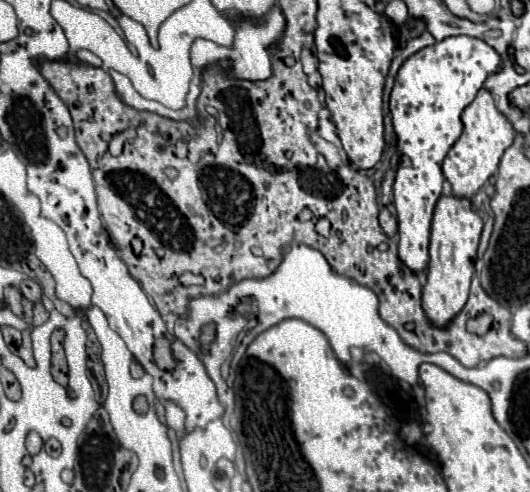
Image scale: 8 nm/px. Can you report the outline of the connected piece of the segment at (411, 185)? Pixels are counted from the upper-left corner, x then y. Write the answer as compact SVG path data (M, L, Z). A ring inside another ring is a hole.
M452 36L442 42L436 42L434 46L426 46L414 56L410 56L398 70L396 82L390 94L390 114L394 124L394 134L398 138L396 148L400 152L400 164L394 178L394 206L396 206L396 218L398 218L398 256L400 260L414 272L422 272L428 266L428 238L430 238L430 222L434 206L442 194L442 160L452 148L452 144L462 134L462 110L476 98L476 92L484 86L484 80L488 74L496 72L502 66L502 60L494 48L490 48L480 38L468 38L468 36Z

